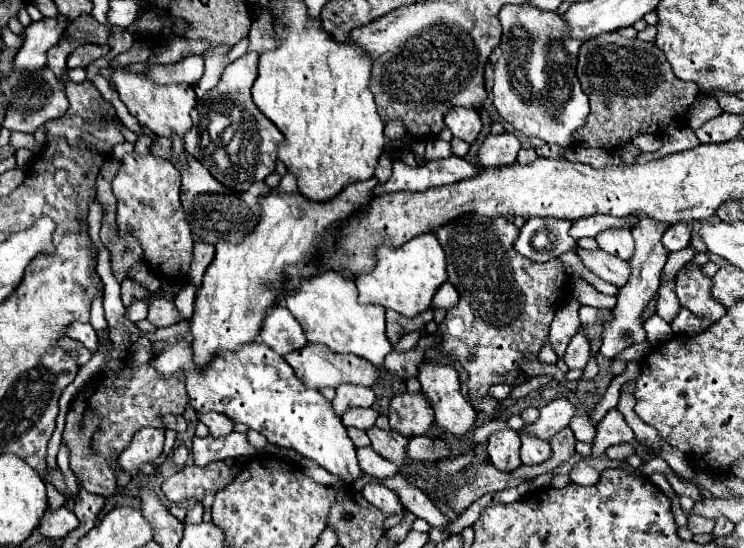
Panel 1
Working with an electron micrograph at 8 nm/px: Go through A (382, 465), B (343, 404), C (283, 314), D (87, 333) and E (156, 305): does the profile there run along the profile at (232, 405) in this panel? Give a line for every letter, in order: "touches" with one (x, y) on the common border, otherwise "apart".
A: touches (358, 461)
B: touches (334, 411)
C: touches (271, 348)
D: apart
E: apart

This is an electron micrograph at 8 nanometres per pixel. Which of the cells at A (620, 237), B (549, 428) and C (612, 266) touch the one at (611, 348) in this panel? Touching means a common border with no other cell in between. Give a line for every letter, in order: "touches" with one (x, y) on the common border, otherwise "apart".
A: touches (633, 243)
B: apart
C: touches (629, 275)

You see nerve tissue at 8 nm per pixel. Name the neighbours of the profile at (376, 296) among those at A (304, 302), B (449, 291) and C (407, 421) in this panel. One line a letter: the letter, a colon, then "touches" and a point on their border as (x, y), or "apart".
A: touches (365, 304)
B: touches (436, 291)
C: apart

